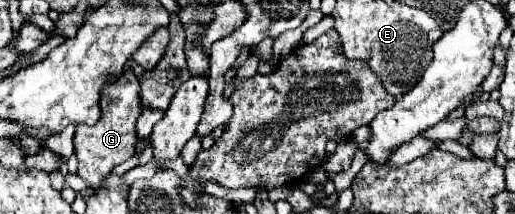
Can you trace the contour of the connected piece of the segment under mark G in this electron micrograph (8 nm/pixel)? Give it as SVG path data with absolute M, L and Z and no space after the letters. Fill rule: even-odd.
M125 71L115 83L105 85L101 93L101 119L95 125L77 125L75 129L75 155L79 159L79 177L93 189L111 173L113 167L127 161L135 153L137 133L135 121L139 117L139 79L133 71Z

